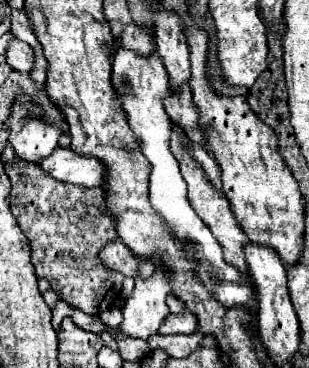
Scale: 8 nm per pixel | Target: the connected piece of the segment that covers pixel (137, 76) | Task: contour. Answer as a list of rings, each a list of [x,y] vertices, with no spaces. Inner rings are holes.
[[[118,49],[118,53],[112,59],[114,73],[112,73],[112,85],[122,99],[122,107],[128,115],[130,129],[140,137],[142,141],[142,153],[152,165],[150,173],[150,203],[152,207],[166,219],[168,227],[176,233],[180,239],[188,239],[188,253],[194,255],[194,261],[198,265],[198,275],[204,281],[206,289],[212,291],[212,295],[228,309],[236,305],[250,305],[254,311],[258,309],[256,301],[252,299],[254,287],[250,285],[250,279],[238,273],[234,267],[230,267],[224,257],[218,241],[210,233],[210,229],[204,225],[204,221],[196,215],[192,209],[188,197],[186,197],[186,181],[180,175],[180,167],[176,157],[170,153],[170,133],[172,133],[172,119],[164,111],[162,99],[168,97],[168,73],[164,69],[164,63],[156,53],[150,53],[148,57],[140,57],[134,51]]]

